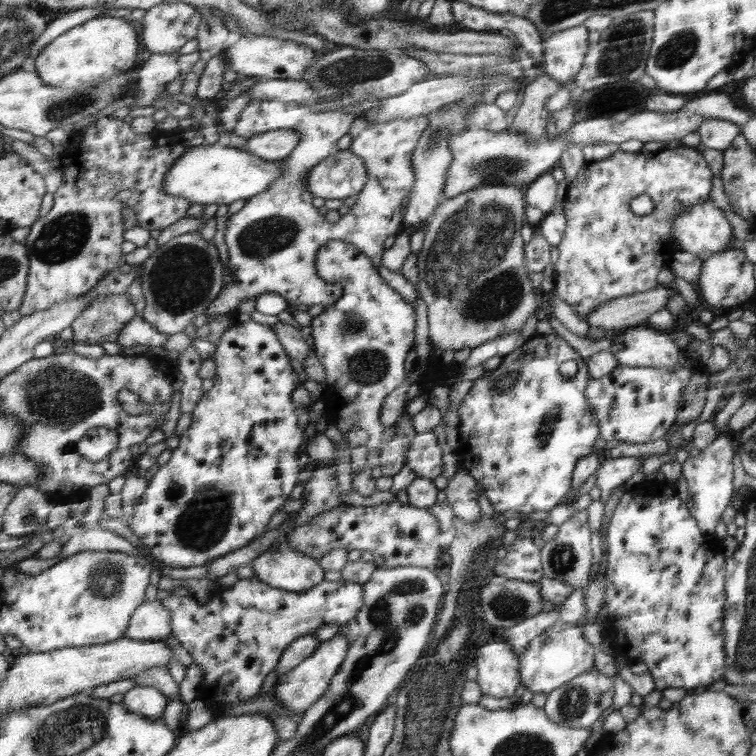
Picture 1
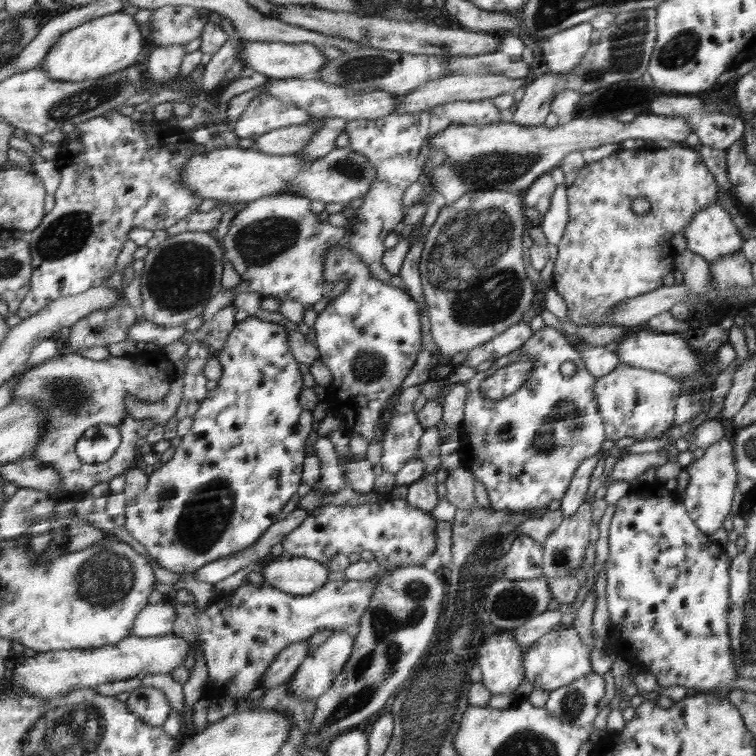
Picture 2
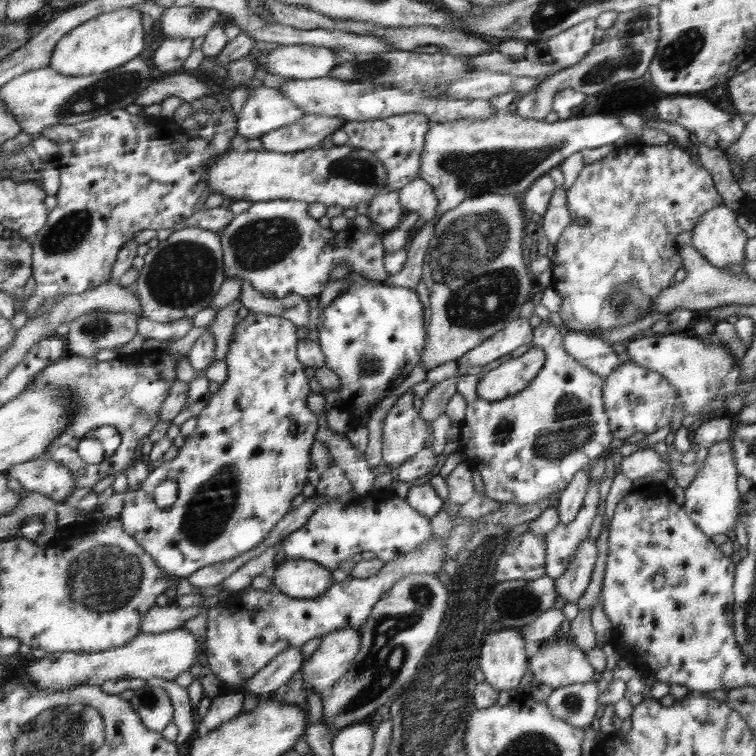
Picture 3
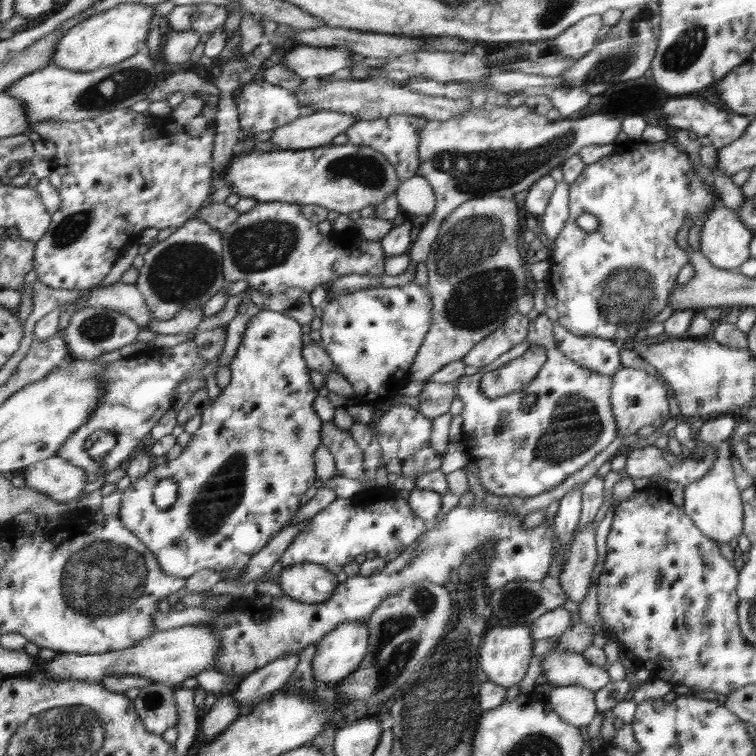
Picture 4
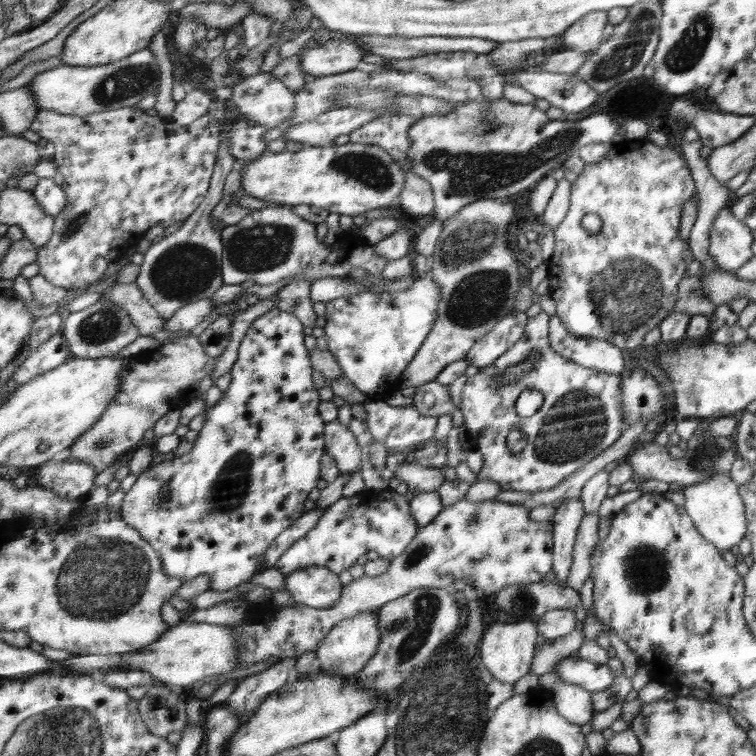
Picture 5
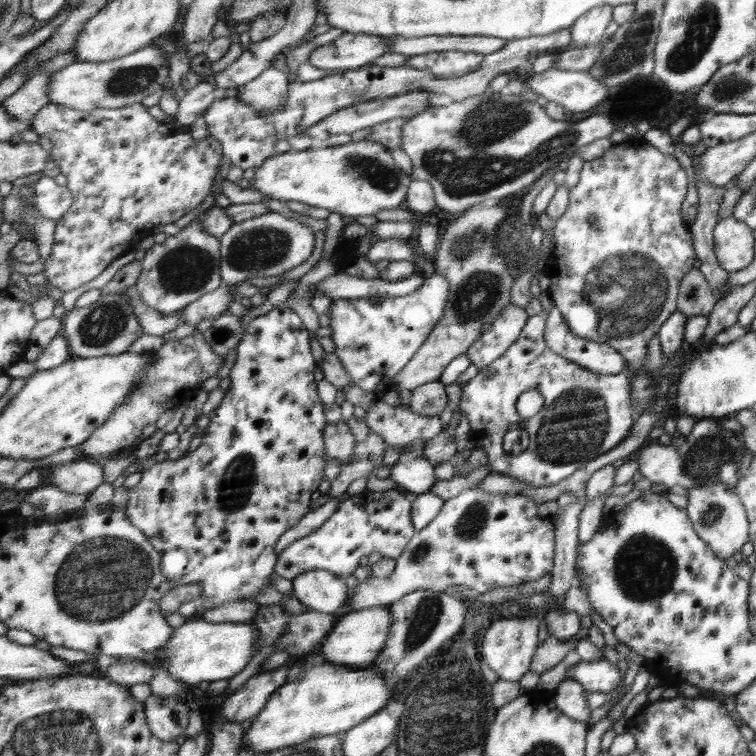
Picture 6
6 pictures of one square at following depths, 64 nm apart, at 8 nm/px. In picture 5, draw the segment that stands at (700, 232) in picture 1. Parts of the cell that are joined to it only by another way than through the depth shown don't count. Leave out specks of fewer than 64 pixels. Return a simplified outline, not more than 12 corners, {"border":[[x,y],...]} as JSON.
{"border":[[720,210],[708,253],[721,270],[736,271],[754,257],[752,232]]}

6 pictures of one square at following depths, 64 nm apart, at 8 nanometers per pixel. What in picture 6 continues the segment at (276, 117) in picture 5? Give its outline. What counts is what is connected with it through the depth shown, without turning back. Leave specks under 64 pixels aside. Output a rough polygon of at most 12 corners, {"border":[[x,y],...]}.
{"border":[[274,67],[237,88],[258,111],[286,101],[287,74]]}

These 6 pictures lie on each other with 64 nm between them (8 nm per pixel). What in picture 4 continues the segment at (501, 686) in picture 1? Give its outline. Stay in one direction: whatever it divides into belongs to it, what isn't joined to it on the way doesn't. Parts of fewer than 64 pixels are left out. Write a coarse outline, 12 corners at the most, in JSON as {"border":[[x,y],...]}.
{"border":[[528,624],[493,627],[481,642],[490,681],[520,684],[532,658]]}

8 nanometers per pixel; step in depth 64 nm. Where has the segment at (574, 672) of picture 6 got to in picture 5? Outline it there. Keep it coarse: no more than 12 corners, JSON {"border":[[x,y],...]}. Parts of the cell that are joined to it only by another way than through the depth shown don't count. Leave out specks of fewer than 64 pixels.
{"border":[[562,658],[558,682],[594,693],[616,680],[607,663]]}

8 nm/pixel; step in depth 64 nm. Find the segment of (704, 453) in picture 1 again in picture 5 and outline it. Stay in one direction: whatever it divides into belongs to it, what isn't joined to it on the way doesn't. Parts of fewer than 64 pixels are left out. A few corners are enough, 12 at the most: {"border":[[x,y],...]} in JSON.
{"border":[[730,473],[683,489],[686,514],[722,553],[746,537]]}

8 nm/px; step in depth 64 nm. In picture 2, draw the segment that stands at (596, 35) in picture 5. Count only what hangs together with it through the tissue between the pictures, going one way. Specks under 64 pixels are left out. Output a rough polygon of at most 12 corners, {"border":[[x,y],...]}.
{"border":[[590,21],[539,43],[554,74],[580,64],[593,44]]}

